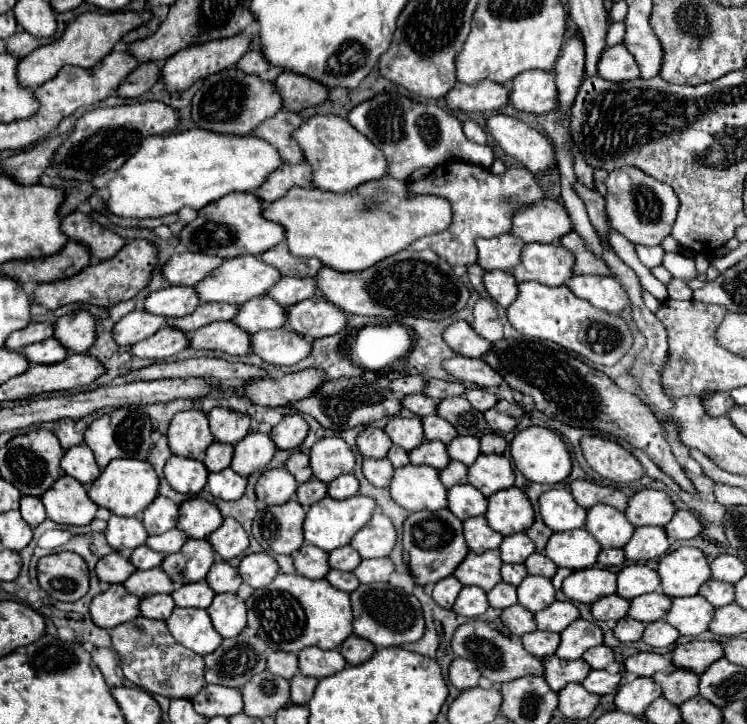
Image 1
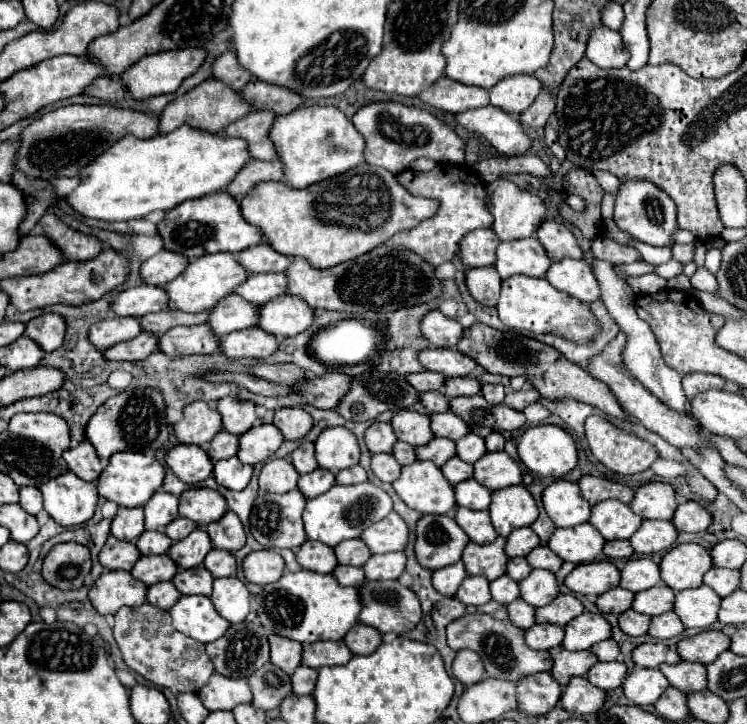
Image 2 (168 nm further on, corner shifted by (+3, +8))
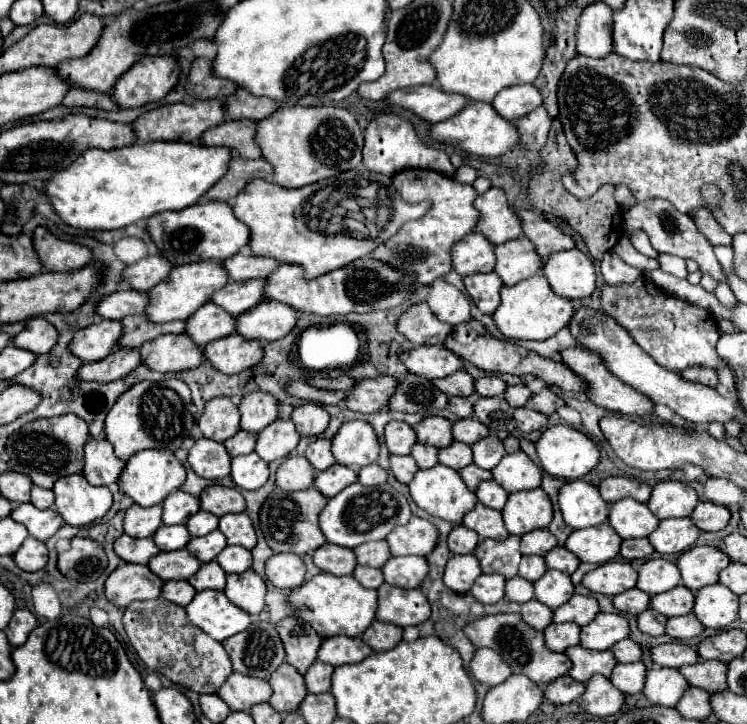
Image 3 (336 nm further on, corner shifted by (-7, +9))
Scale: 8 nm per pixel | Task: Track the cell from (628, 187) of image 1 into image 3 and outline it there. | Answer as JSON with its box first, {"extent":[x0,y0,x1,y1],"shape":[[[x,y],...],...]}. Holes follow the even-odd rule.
{"extent":[624,199,726,283],"shape":[[[652,199],[652,203],[636,203],[632,209],[626,211],[624,217],[624,225],[628,231],[646,231],[650,237],[652,247],[658,253],[670,253],[670,255],[678,255],[682,259],[694,259],[698,263],[698,269],[702,273],[708,273],[712,279],[716,279],[718,283],[726,283],[726,275],[722,271],[722,265],[718,263],[712,245],[708,243],[708,239],[704,239],[704,235],[700,235],[700,231],[696,229],[696,225],[692,223],[692,219],[686,213],[680,213],[672,207],[672,203],[664,201],[664,199]]]}

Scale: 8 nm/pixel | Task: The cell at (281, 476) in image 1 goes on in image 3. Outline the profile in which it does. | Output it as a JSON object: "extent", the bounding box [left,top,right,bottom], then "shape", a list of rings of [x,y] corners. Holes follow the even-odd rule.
{"extent":[276,457,314,491],"shape":[[[286,457],[276,473],[276,483],[286,491],[308,489],[314,483],[314,467],[306,457]]]}

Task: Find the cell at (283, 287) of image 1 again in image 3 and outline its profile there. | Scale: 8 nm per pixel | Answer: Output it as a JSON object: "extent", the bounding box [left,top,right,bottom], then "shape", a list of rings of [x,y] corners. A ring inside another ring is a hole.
{"extent":[210,279,264,315],"shape":[[[252,279],[244,283],[226,283],[222,289],[212,293],[210,303],[222,307],[230,315],[240,315],[240,311],[248,311],[248,307],[254,307],[262,301],[260,287],[264,287],[262,279]]]}

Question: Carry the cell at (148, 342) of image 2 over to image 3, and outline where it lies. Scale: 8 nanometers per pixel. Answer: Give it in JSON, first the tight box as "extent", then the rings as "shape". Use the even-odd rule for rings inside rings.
{"extent":[78,351,140,383],"shape":[[[112,351],[106,359],[96,363],[84,363],[78,369],[78,377],[82,381],[94,381],[94,383],[110,383],[116,379],[126,377],[132,373],[140,361],[136,359],[136,351]]]}

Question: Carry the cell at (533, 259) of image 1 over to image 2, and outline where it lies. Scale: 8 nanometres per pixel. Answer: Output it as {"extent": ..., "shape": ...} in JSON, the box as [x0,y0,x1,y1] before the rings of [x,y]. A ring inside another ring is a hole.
{"extent":[494,238,552,278],"shape":[[[538,238],[500,242],[496,254],[498,258],[494,266],[502,278],[510,278],[514,274],[546,276],[552,266],[552,260]]]}

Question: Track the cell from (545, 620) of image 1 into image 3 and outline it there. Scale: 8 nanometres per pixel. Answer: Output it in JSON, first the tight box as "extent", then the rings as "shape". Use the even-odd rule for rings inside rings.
{"extent":[554,595,600,627],"shape":[[[572,595],[572,599],[568,603],[564,603],[560,609],[554,611],[554,623],[572,621],[582,627],[582,625],[588,625],[598,613],[600,613],[600,607],[594,597]]]}

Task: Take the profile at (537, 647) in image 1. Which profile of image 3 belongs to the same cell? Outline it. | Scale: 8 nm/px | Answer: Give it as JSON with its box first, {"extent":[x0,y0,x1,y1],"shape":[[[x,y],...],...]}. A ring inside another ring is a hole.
{"extent":[544,623,580,653],"shape":[[[552,623],[548,629],[544,629],[546,643],[552,651],[564,653],[568,647],[574,647],[580,643],[580,625],[576,623]]]}

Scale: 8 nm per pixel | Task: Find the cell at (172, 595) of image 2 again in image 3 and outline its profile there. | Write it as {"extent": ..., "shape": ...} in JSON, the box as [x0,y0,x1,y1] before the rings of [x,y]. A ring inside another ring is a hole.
{"extent":[162,581,196,607],"shape":[[[166,581],[162,587],[162,597],[182,607],[186,607],[194,595],[196,589],[188,581]]]}

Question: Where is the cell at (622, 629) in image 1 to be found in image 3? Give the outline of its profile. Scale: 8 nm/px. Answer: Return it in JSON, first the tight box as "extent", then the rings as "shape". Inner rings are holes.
{"extent":[638,609,666,635],"shape":[[[646,609],[644,613],[638,615],[638,629],[642,633],[648,633],[648,635],[664,635],[664,629],[666,629],[666,617],[652,611],[652,609]]]}

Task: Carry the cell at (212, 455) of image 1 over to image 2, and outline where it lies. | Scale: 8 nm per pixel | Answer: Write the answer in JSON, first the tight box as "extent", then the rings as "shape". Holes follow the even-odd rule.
{"extent":[208,430,238,462],"shape":[[[220,430],[212,442],[210,442],[210,448],[208,448],[208,454],[210,454],[210,460],[212,462],[218,462],[218,460],[224,460],[224,458],[232,458],[236,456],[238,452],[238,438],[226,430]]]}

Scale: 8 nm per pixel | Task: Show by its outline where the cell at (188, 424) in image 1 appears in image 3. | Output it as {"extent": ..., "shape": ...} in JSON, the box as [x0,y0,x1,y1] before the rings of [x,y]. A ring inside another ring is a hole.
{"extent":[198,397,240,443],"shape":[[[214,397],[206,403],[198,427],[204,437],[224,443],[240,431],[240,411],[228,397]]]}

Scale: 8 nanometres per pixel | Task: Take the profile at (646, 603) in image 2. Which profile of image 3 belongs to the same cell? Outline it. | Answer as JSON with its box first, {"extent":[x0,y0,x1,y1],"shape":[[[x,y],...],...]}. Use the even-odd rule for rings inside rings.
{"extent":[650,585,694,617],"shape":[[[678,585],[668,593],[660,593],[654,595],[650,601],[650,607],[656,609],[658,613],[666,615],[666,617],[680,617],[680,615],[688,615],[694,607],[694,593],[684,587]]]}

